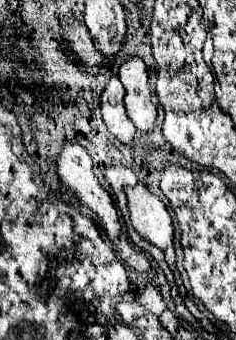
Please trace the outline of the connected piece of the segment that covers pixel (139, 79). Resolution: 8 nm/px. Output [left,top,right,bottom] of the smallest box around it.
[119,57,157,133]

